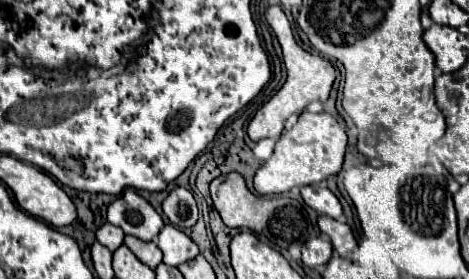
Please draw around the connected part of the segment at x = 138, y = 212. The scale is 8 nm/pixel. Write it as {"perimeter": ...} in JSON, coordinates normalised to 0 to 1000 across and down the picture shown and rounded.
{"perimeter":[[[281,677],[260,685],[252,713],[230,735],[230,799],[303,864],[328,864],[350,814],[350,792],[328,742]]]}

